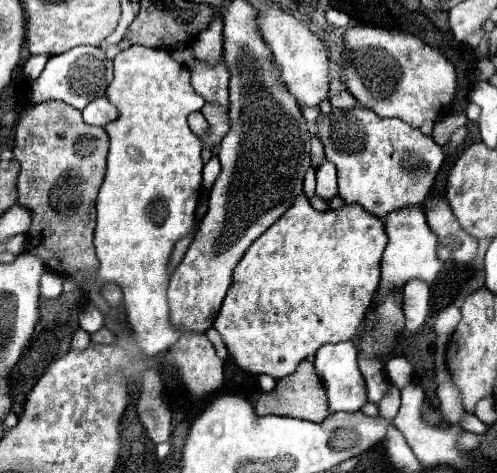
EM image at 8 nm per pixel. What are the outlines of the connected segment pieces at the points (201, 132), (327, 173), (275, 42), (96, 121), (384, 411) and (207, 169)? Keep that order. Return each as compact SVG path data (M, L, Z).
M192 112L188 116L188 124L190 124L190 130L198 136L198 138L204 138L208 134L208 122L206 118L202 116L202 112Z
M324 160L318 166L318 170L316 170L316 194L322 196L324 200L330 200L332 196L338 194L338 188L336 188L336 168L328 160Z
M268 2L266 10L258 12L258 30L272 50L272 60L278 64L280 80L296 98L298 106L318 106L322 100L326 100L330 92L330 62L322 36L312 32L304 20L298 20L274 2Z
M98 98L92 100L86 108L84 108L84 120L86 124L94 124L94 126L106 126L112 120L118 118L118 110L114 104L110 104L108 98Z
M394 384L390 386L388 394L380 400L378 408L380 408L380 416L386 418L388 422L392 422L392 418L398 414L398 408L400 408L400 390Z
M214 156L214 158L210 158L210 162L204 164L204 186L208 190L212 188L214 180L218 178L218 174L220 174L220 160Z

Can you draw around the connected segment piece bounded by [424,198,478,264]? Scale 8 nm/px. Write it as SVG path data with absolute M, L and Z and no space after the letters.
M426 198L424 208L430 228L434 228L434 232L438 234L438 258L456 260L458 264L468 264L470 260L474 260L478 240L466 234L464 228L460 228L448 202L438 198Z

